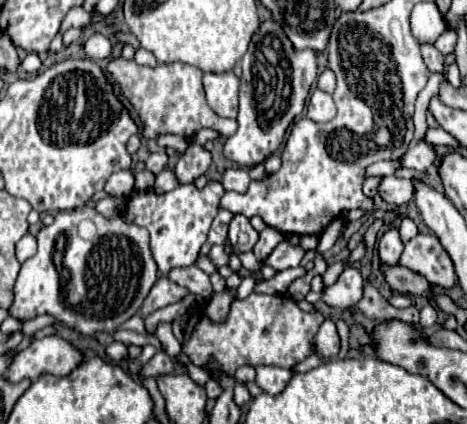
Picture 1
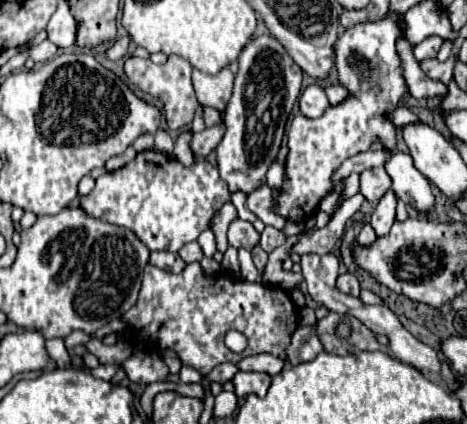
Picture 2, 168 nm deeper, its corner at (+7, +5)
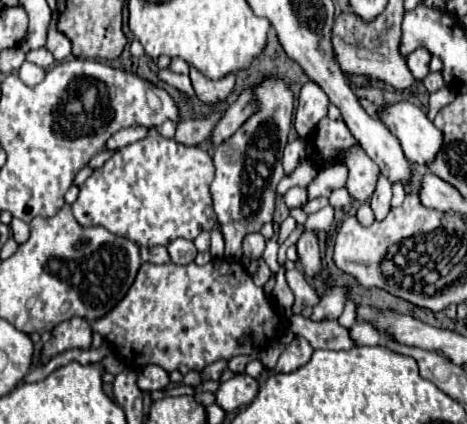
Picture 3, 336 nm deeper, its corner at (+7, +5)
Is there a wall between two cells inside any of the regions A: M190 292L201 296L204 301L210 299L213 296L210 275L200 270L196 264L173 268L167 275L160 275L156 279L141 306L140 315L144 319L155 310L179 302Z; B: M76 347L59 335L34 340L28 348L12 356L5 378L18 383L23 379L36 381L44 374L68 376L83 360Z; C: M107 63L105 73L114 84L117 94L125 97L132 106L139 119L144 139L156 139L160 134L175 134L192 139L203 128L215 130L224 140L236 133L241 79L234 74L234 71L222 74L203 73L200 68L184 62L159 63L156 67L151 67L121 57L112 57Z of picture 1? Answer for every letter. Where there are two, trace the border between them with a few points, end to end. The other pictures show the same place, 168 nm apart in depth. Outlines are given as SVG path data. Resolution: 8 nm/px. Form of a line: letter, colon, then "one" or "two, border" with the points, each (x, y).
A: two, border (167, 275), (171, 281), (183, 286), (189, 292)
B: one
C: two, border (203, 73), (202, 87), (207, 103), (219, 115), (236, 119)

